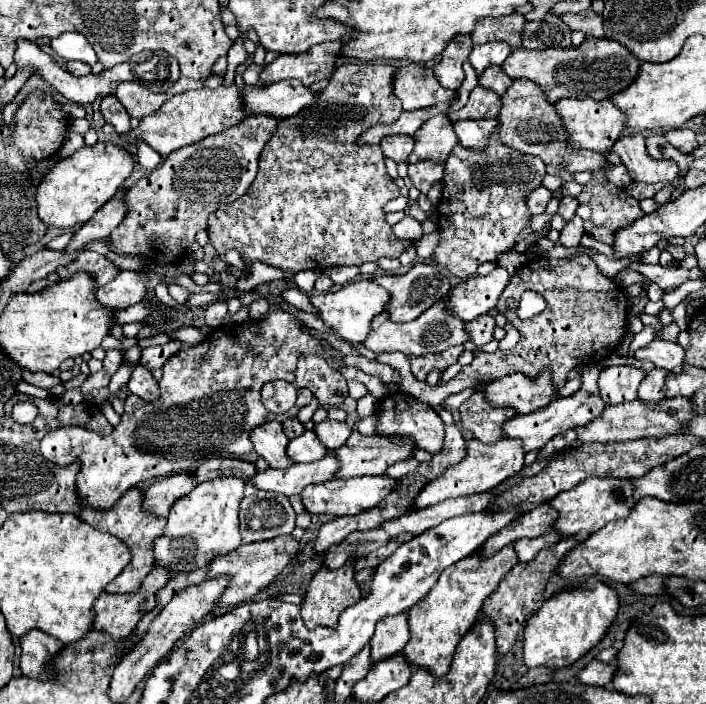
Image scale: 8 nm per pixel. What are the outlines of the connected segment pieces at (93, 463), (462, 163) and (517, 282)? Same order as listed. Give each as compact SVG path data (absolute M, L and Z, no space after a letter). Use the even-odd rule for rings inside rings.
M270 307L268 317L264 321L254 321L254 323L246 321L242 325L222 325L214 329L200 345L182 349L168 359L168 363L162 367L164 377L160 379L160 399L154 401L154 405L146 405L146 401L142 401L140 397L130 395L124 401L124 415L120 425L108 437L102 437L82 427L60 427L46 433L46 437L42 439L40 443L42 455L48 461L58 465L70 465L70 461L78 459L82 469L76 479L76 487L78 487L76 491L82 501L82 507L106 511L128 489L136 487L138 483L144 483L154 477L164 477L176 471L194 469L194 465L218 453L232 453L232 455L250 453L254 451L250 445L250 429L254 429L254 425L262 425L272 419L282 423L290 417L296 417L298 409L312 401L310 389L298 389L296 405L284 415L270 413L260 401L260 389L264 383L274 379L284 379L288 383L294 383L298 353L314 353L324 357L324 349L328 349L328 345L304 333L302 325L304 325L302 321L298 321L292 313L280 307Z
M498 127L494 129L494 141L490 141L490 149L486 149L486 153L474 153L472 149L460 149L460 145L456 145L450 151L450 159L446 159L444 189L436 205L440 241L432 253L434 263L446 267L452 275L460 279L468 279L476 275L476 269L482 263L496 261L502 253L510 251L516 245L518 233L530 225L532 213L526 207L526 199L534 189L542 185L544 175L546 165L538 157L522 155L498 141Z
M578 255L572 261L542 257L542 259L528 261L522 269L518 269L518 273L510 279L506 289L502 291L496 309L508 319L508 323L512 323L520 331L518 345L510 351L494 351L494 353L474 351L474 361L462 367L454 379L450 379L440 387L430 387L426 381L418 381L416 377L412 377L410 361L402 353L378 355L378 361L390 365L392 369L398 369L398 373L402 375L402 383L400 383L402 391L418 397L420 401L426 401L434 409L442 405L442 401L452 393L460 393L462 389L476 387L476 383L480 381L494 381L512 373L522 373L534 379L544 369L548 369L552 373L554 385L562 389L566 383L566 373L572 367L578 367L580 363L588 363L588 365L600 363L616 349L618 341L626 333L628 299L618 285L610 283L610 279L598 271L598 267L588 255ZM528 289L538 291L548 305L540 315L528 321L522 321L516 315L516 307L514 309L506 307L506 299L514 297L516 301L520 301L522 293Z

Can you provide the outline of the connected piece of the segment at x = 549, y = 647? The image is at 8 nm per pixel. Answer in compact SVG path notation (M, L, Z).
M596 581L592 589L560 591L548 599L538 613L534 613L524 627L524 663L528 669L534 667L570 667L574 661L584 657L596 647L616 621L618 595L612 587Z

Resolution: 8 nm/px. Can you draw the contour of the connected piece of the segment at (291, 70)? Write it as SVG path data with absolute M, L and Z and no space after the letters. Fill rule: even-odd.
M338 41L334 43L322 43L322 45L314 45L304 53L282 53L280 57L276 57L272 63L266 63L260 71L260 83L268 85L274 81L282 81L282 79L298 79L302 85L312 85L316 81L322 81L324 77L330 79L332 71L334 71L334 53L338 53Z

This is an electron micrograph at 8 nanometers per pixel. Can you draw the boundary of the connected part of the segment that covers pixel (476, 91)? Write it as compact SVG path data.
M480 85L472 89L468 103L460 111L450 111L448 119L452 123L460 119L494 119L500 109L500 95L482 89Z

